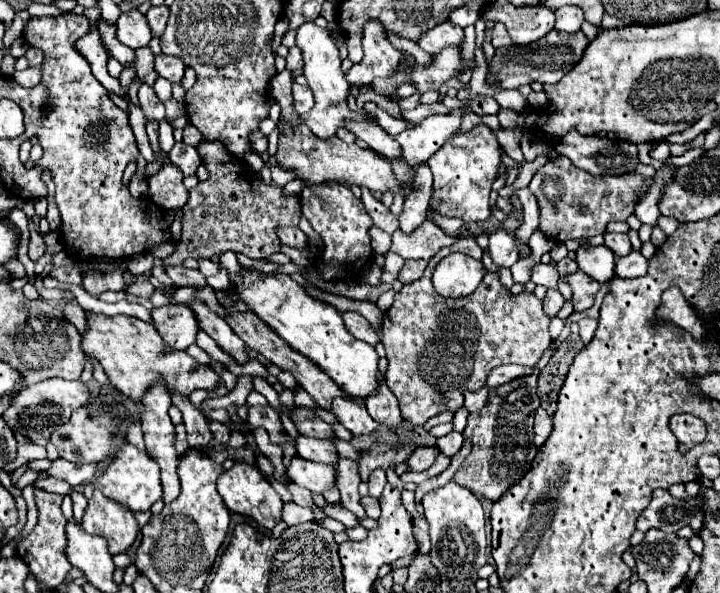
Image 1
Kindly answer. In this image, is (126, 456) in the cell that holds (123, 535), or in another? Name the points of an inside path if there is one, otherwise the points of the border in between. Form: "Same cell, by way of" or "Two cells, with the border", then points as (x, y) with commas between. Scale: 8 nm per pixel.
Two cells, with the border (89, 500), (93, 493), (100, 489), (105, 497), (118, 501), (118, 504), (125, 505), (126, 508), (131, 509), (135, 514)

